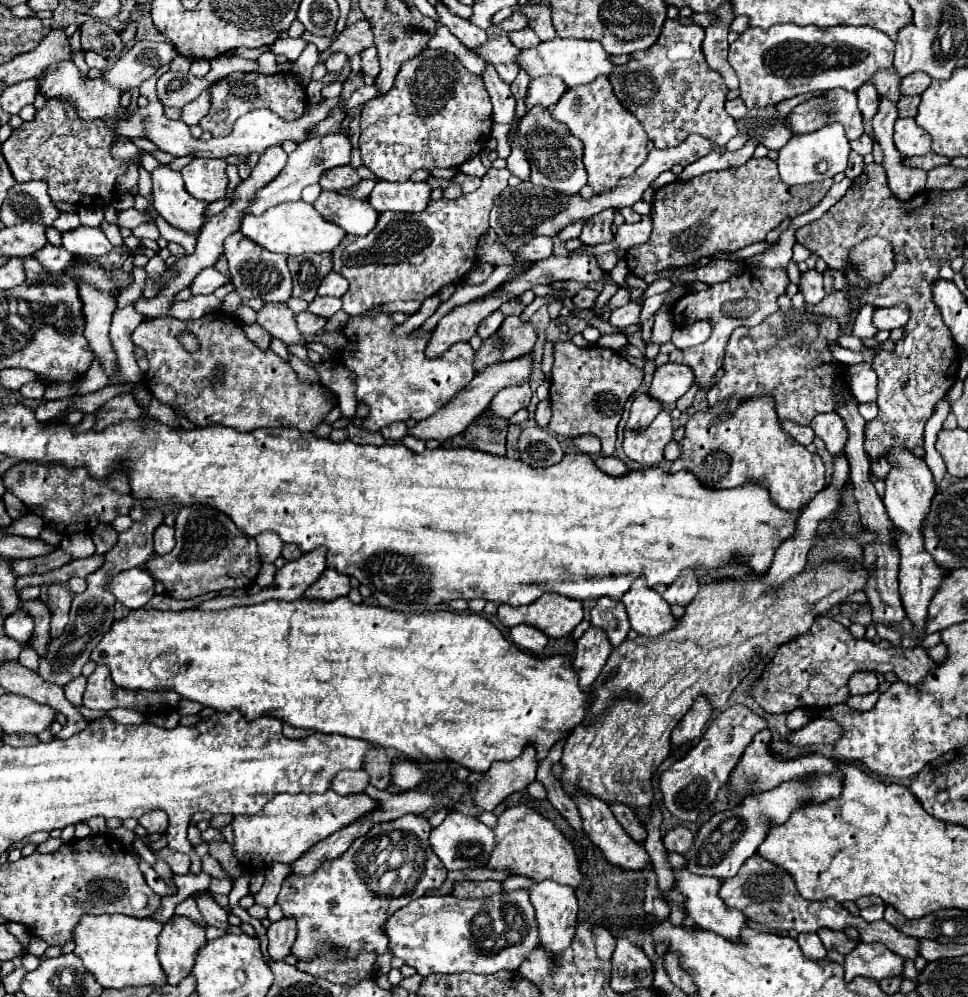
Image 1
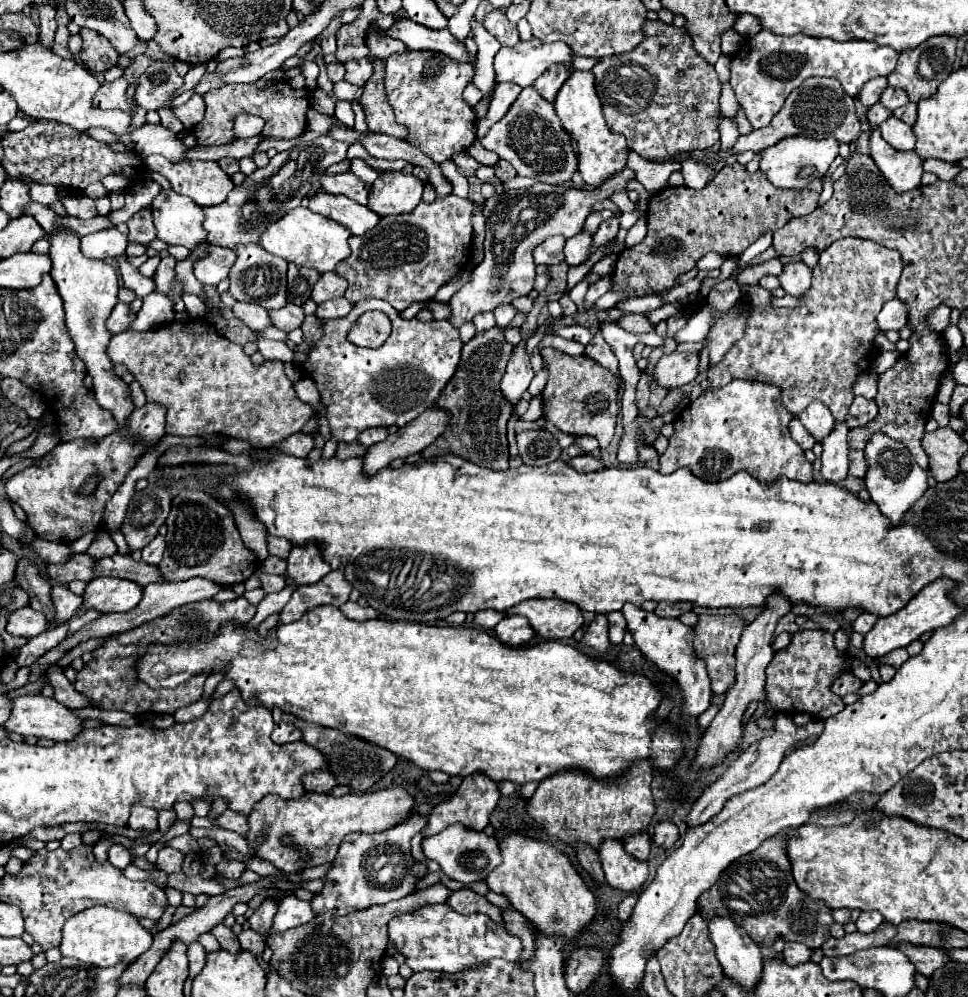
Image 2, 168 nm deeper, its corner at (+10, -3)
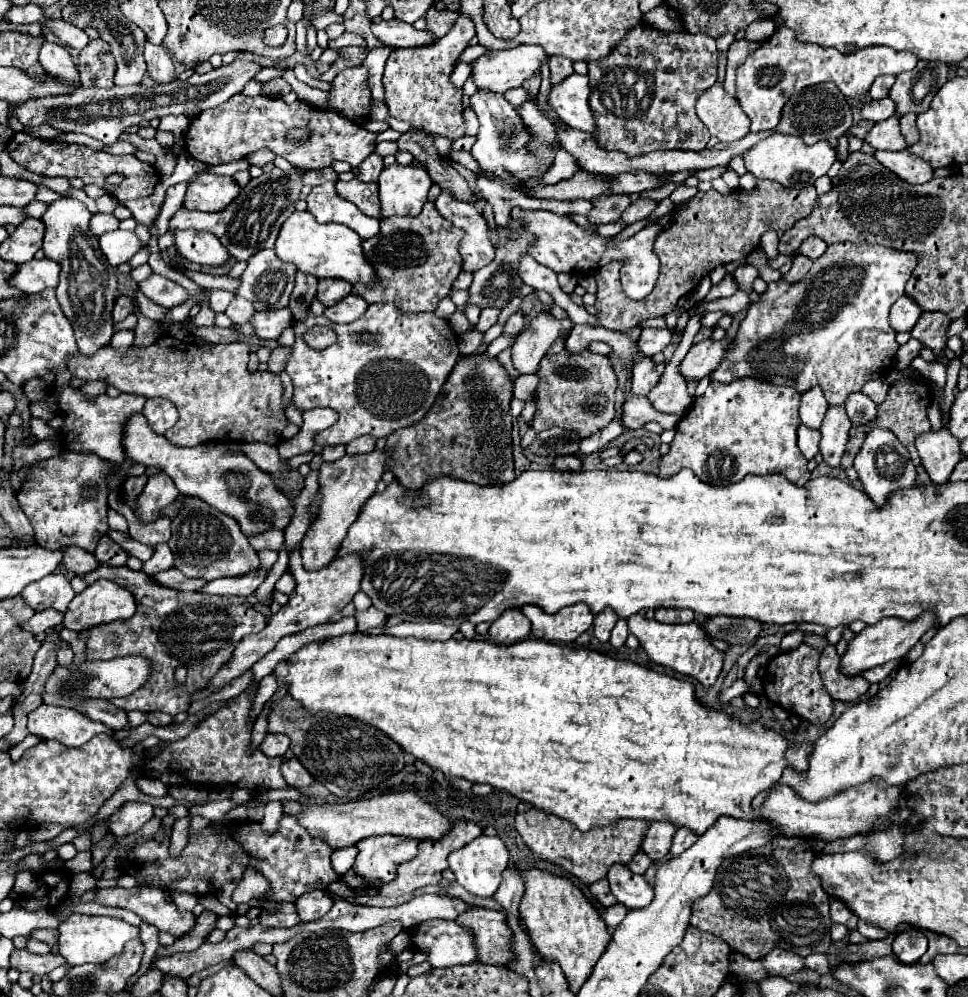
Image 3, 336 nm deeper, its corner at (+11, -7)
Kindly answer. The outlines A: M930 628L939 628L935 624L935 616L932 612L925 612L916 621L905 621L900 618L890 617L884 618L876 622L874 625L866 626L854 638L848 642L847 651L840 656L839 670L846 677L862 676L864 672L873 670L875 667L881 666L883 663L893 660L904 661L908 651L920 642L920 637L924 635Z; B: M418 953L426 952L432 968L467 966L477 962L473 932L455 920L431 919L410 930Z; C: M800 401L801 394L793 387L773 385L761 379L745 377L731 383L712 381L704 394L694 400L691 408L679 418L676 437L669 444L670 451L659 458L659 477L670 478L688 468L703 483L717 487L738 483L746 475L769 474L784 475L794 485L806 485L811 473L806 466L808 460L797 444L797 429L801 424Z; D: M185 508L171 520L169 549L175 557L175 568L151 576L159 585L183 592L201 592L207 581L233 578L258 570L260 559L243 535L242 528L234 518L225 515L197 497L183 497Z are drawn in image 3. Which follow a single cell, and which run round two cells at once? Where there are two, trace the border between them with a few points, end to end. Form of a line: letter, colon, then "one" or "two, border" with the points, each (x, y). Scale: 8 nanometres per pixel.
A: one
B: one
C: one
D: two, border (174, 568), (179, 569), (187, 576), (200, 577), (206, 581)

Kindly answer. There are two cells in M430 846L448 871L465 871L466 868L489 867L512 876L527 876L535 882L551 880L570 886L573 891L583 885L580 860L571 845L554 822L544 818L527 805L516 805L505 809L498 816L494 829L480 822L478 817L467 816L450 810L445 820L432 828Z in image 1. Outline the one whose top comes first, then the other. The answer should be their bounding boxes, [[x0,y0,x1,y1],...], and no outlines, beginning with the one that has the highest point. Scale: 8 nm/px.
[[487,805,584,891],[429,810,496,871]]

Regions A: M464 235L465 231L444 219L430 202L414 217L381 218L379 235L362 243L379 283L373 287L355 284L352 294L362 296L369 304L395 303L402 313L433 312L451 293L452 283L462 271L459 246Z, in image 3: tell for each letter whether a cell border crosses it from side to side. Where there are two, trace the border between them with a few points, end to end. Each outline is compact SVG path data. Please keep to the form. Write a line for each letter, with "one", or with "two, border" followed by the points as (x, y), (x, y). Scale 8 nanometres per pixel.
A: one

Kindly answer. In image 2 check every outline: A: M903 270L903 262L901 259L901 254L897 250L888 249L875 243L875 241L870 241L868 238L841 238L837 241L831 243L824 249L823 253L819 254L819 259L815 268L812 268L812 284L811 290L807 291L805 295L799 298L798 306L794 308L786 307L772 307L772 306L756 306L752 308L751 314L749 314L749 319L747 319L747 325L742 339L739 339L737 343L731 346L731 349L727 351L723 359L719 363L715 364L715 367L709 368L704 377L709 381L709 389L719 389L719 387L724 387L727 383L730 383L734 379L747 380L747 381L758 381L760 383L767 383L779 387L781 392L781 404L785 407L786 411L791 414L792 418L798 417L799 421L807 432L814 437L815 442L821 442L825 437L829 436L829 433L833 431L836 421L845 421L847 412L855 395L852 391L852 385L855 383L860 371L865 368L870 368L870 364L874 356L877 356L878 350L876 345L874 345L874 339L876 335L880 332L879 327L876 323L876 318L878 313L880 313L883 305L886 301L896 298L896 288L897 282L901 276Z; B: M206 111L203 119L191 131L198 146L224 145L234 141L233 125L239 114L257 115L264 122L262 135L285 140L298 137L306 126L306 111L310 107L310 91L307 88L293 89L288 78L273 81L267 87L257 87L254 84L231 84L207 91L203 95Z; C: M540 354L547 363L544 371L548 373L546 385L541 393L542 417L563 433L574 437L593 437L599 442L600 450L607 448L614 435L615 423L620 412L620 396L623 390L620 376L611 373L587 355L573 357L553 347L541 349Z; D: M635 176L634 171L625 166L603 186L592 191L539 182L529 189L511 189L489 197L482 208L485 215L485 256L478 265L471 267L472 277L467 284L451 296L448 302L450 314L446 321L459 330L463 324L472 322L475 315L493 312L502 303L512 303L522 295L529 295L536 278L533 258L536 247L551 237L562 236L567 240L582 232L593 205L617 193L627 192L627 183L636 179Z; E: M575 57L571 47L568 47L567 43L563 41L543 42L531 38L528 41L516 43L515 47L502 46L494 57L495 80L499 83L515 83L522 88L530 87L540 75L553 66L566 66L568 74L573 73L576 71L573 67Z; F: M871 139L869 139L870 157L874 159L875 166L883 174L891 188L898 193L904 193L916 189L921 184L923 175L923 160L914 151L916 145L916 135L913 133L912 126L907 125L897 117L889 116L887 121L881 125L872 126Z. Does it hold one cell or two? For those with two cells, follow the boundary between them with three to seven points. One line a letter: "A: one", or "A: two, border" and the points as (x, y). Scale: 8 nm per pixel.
A: two, border (798, 416), (811, 402), (819, 400), (836, 420)
B: one
C: one
D: one
E: one
F: two, border (878, 125), (880, 136), (887, 143), (898, 150), (913, 150)

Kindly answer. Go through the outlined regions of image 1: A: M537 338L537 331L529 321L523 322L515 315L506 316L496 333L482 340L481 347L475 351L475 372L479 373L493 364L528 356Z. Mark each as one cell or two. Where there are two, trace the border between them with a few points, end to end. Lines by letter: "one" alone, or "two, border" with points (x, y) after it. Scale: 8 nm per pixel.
A: one

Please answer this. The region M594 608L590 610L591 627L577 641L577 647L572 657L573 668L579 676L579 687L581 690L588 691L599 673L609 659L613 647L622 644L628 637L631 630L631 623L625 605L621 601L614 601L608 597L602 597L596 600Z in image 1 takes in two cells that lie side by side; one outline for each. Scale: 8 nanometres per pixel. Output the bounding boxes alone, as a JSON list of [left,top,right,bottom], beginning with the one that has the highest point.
[[590,597,632,647],[572,627,613,691]]

